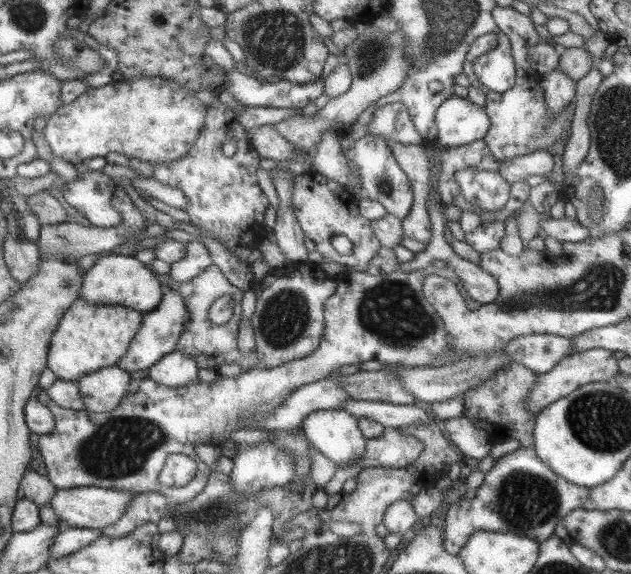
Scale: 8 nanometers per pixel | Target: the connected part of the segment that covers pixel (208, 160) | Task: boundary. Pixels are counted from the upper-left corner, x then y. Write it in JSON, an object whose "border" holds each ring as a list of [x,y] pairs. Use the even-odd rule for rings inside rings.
{"border":[[[214,95],[208,104],[204,127],[194,141],[194,145],[186,156],[166,163],[148,163],[138,158],[111,152],[105,156],[106,162],[120,164],[134,169],[144,178],[154,178],[173,188],[178,188],[187,197],[187,208],[183,209],[190,215],[190,224],[199,229],[206,229],[209,234],[222,237],[228,252],[234,249],[254,249],[267,239],[267,228],[264,215],[269,206],[268,197],[258,184],[256,170],[260,166],[261,156],[253,149],[249,140],[250,134],[240,125],[234,111]],[[234,142],[236,152],[233,156],[225,156],[222,150],[224,143]]]}

